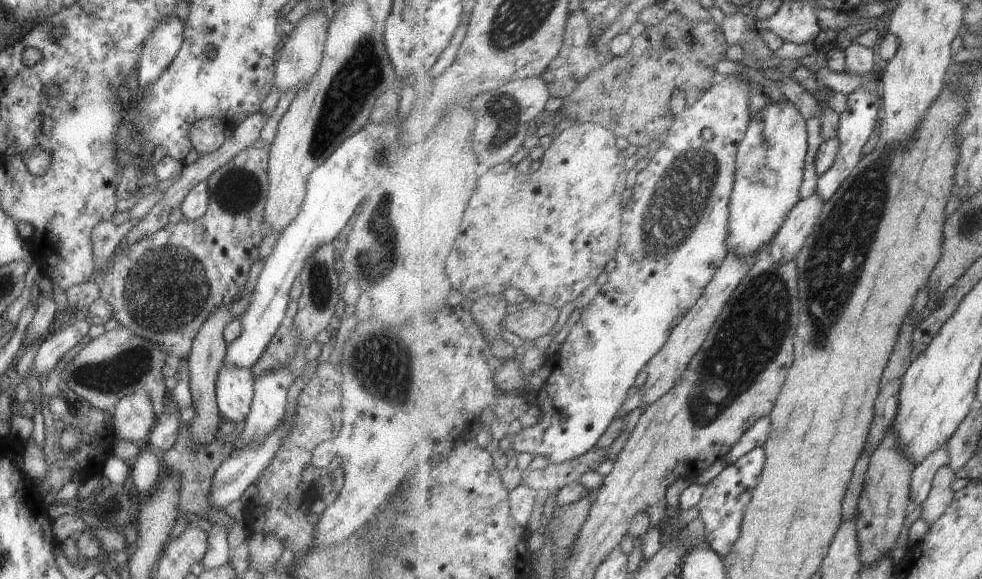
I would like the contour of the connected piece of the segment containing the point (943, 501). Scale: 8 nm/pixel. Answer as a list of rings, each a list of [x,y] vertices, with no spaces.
[[[949,465],[941,466],[935,475],[930,495],[927,502],[923,504],[919,522],[931,525],[939,520],[954,499],[954,482],[959,478]]]

